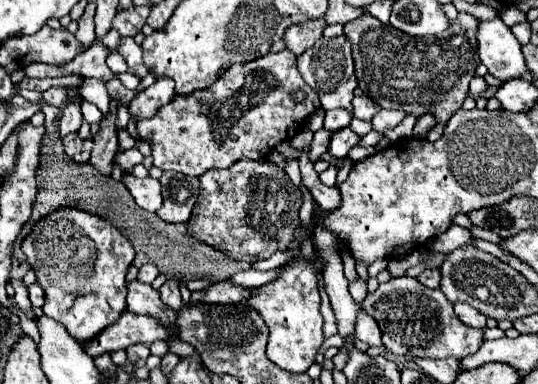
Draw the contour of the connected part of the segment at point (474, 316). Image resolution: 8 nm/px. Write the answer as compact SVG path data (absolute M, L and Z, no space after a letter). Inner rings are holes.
M458 302L458 304L454 304L454 312L470 328L480 328L482 330L486 326L486 316L482 312L478 312L476 308L472 308L470 304Z

